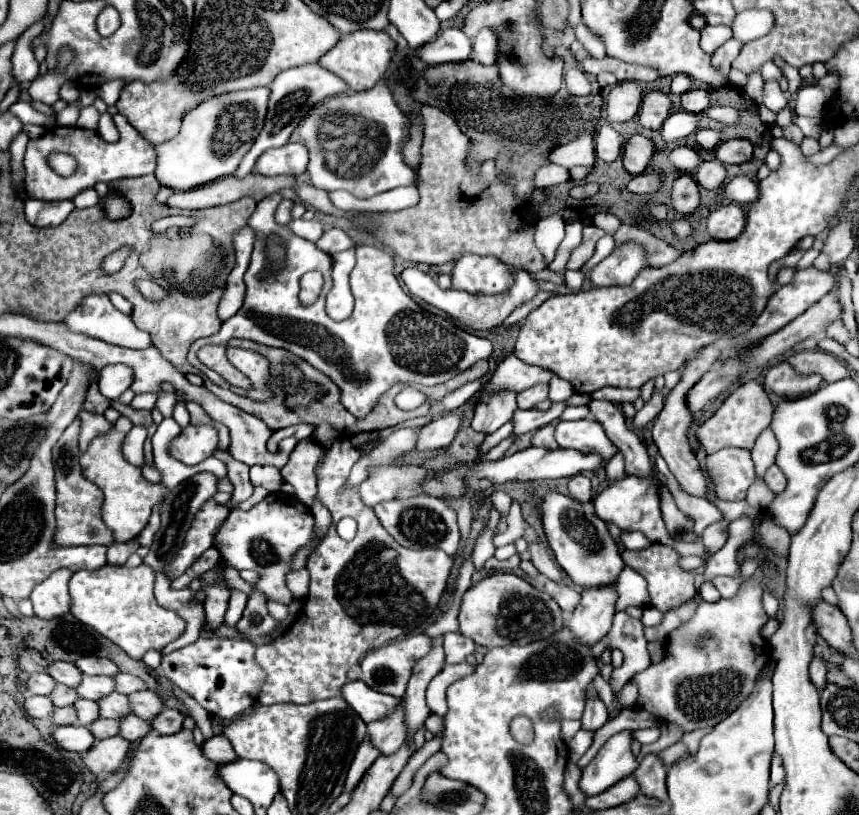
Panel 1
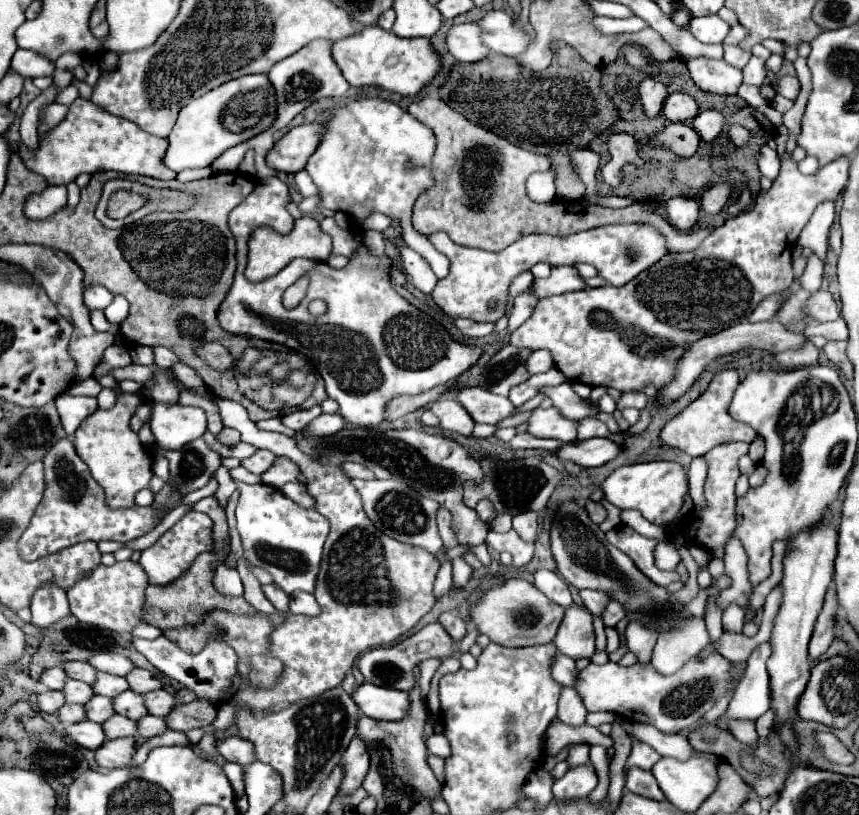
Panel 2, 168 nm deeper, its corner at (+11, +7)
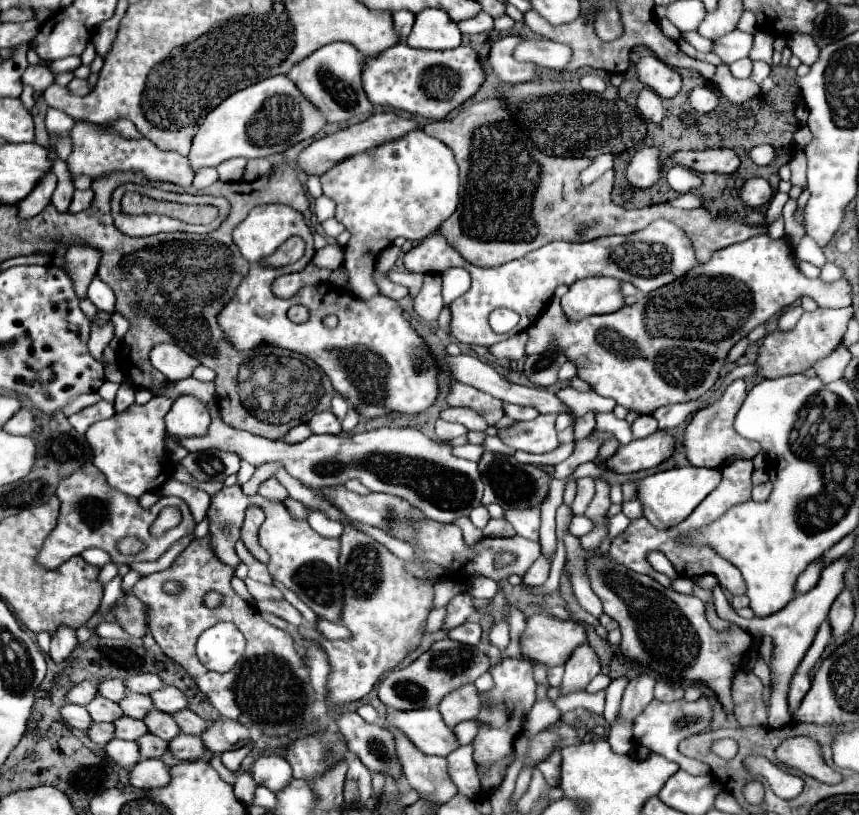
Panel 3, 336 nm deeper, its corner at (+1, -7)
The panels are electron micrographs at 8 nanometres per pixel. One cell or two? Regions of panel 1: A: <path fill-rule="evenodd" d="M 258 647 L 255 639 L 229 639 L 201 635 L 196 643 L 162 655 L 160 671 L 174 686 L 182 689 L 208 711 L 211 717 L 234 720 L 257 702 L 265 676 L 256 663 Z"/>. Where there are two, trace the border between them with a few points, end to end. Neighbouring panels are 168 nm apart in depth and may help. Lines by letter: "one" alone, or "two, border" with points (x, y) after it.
A: one

